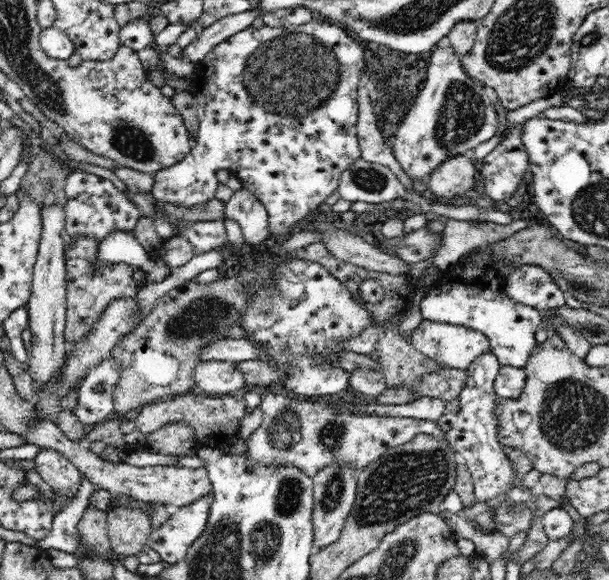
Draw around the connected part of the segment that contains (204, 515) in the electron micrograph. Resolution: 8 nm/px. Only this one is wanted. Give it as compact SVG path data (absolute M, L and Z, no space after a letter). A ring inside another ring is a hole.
M210 494L192 505L171 510L170 518L158 530L152 530L146 547L159 552L163 561L180 562L192 542L204 532L212 500L213 494Z

